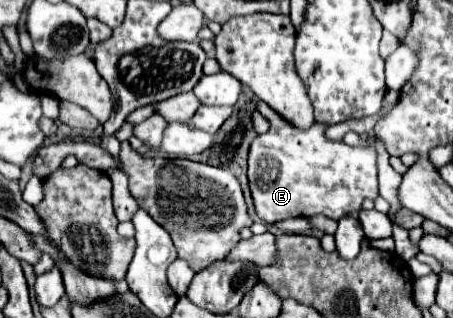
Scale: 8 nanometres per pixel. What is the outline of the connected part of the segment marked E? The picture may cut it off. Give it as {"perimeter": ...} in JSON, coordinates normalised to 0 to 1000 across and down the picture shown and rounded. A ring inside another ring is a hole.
{"perimeter":[[[567,314],[567,346],[598,384],[594,415],[572,421],[550,472],[550,585],[567,679],[589,704],[611,704],[647,679],[713,673],[735,692],[788,673],[806,623],[837,616],[832,585],[832,465],[766,459],[757,440],[726,440],[713,384],[691,384],[687,403],[660,409],[638,377],[616,365],[585,321]]]}

